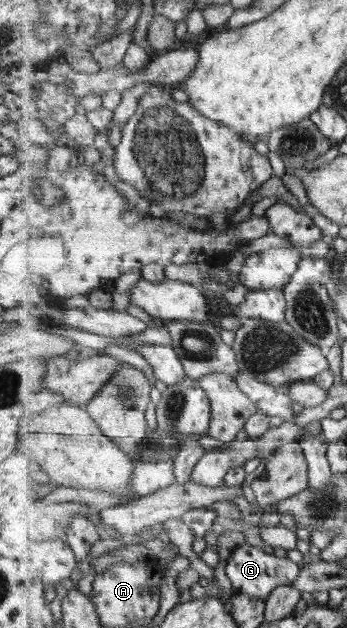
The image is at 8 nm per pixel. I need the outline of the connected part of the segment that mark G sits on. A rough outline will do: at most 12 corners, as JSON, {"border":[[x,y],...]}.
{"border":[[261,547],[235,548],[225,572],[237,592],[266,601],[302,566]]}

